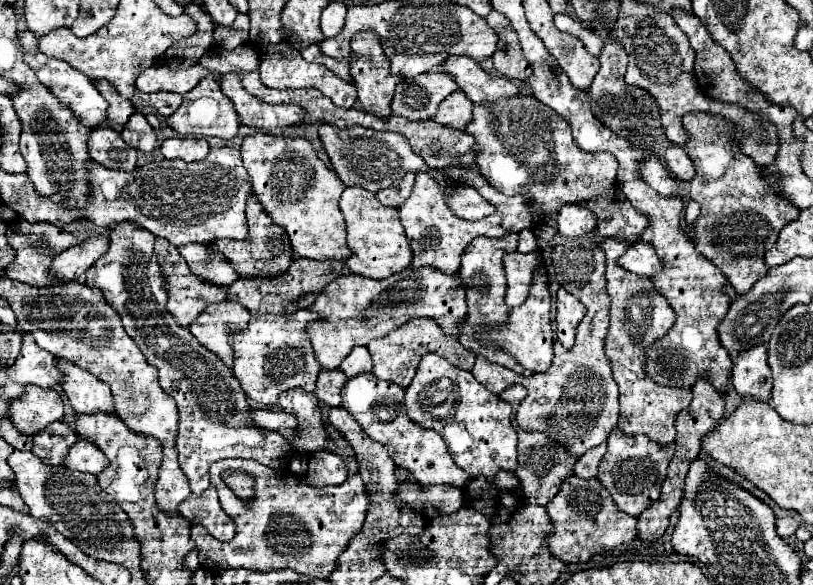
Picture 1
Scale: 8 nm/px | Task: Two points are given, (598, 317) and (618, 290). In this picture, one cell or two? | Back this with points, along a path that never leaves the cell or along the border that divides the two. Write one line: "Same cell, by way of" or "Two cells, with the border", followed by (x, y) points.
Two cells, with the border (600, 241), (600, 248), (607, 257), (605, 277), (607, 280), (607, 293), (610, 297), (610, 329), (605, 339), (604, 350), (620, 394)

